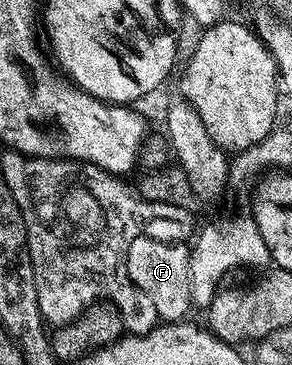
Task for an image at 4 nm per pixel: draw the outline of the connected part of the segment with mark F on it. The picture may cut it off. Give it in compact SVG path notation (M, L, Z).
M145 236L134 239L126 255L125 267L128 276L146 295L150 295L159 320L164 323L183 321L189 316L188 309L193 308L190 295L190 267L187 244L159 241Z

